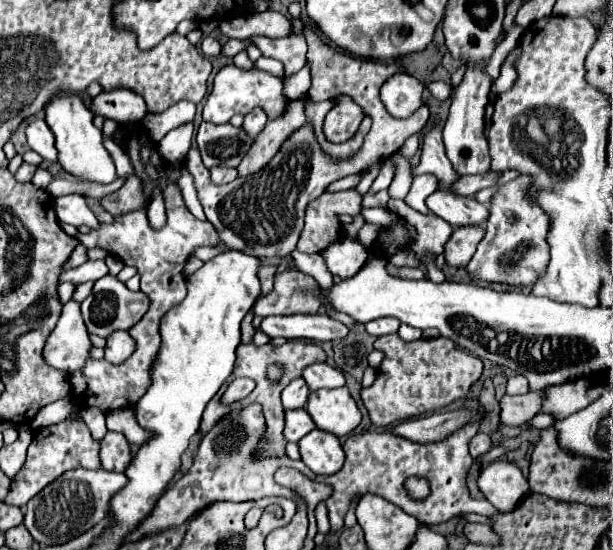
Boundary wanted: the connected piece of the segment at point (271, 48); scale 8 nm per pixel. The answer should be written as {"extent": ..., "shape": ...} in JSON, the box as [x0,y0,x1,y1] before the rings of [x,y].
{"extent":[251,19,307,77],"shape":[[[291,19],[291,25],[293,25],[293,35],[283,39],[251,37],[251,41],[261,49],[265,57],[273,57],[283,63],[287,77],[295,75],[305,65],[305,59],[307,59],[307,43],[301,33],[303,25],[299,19]]]}

